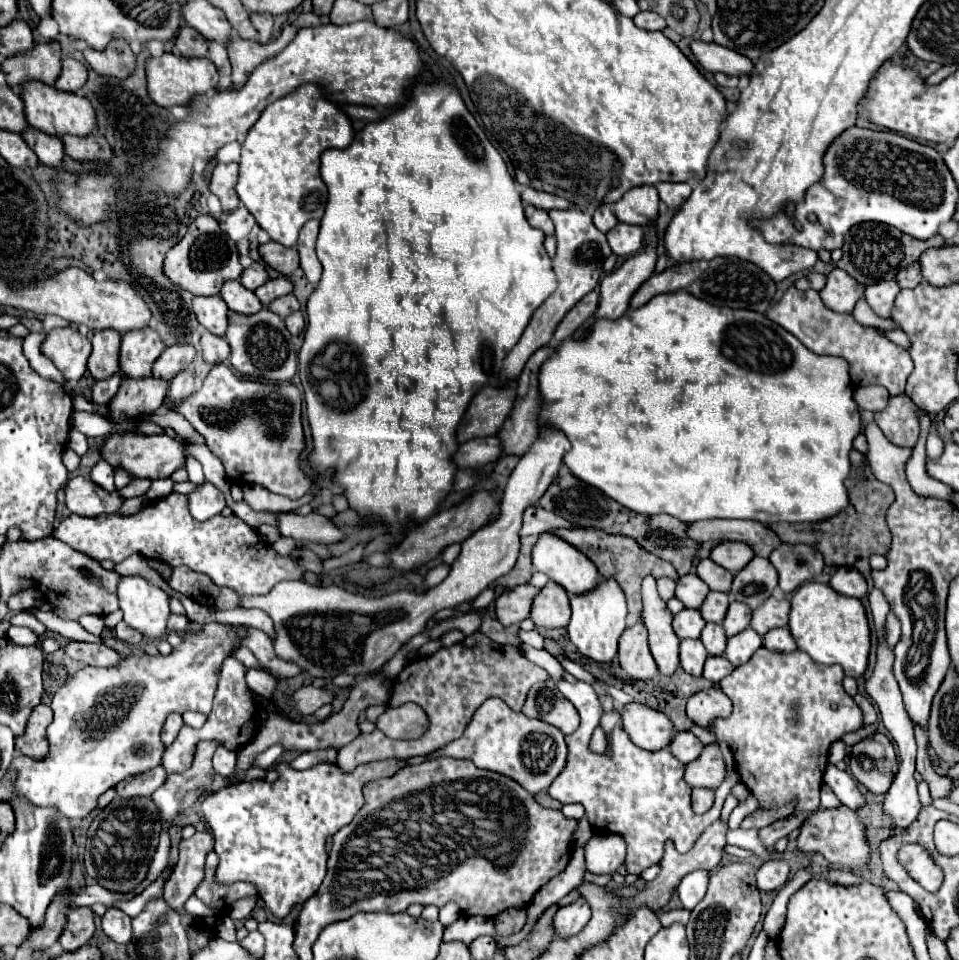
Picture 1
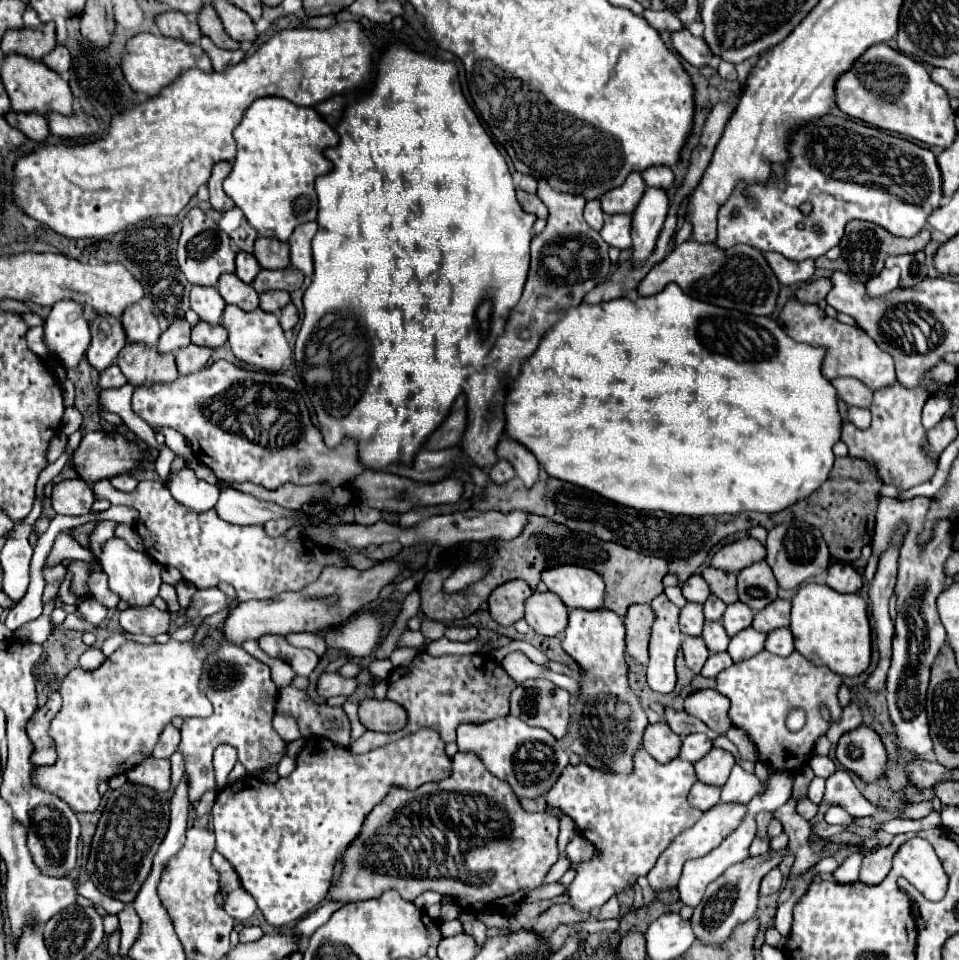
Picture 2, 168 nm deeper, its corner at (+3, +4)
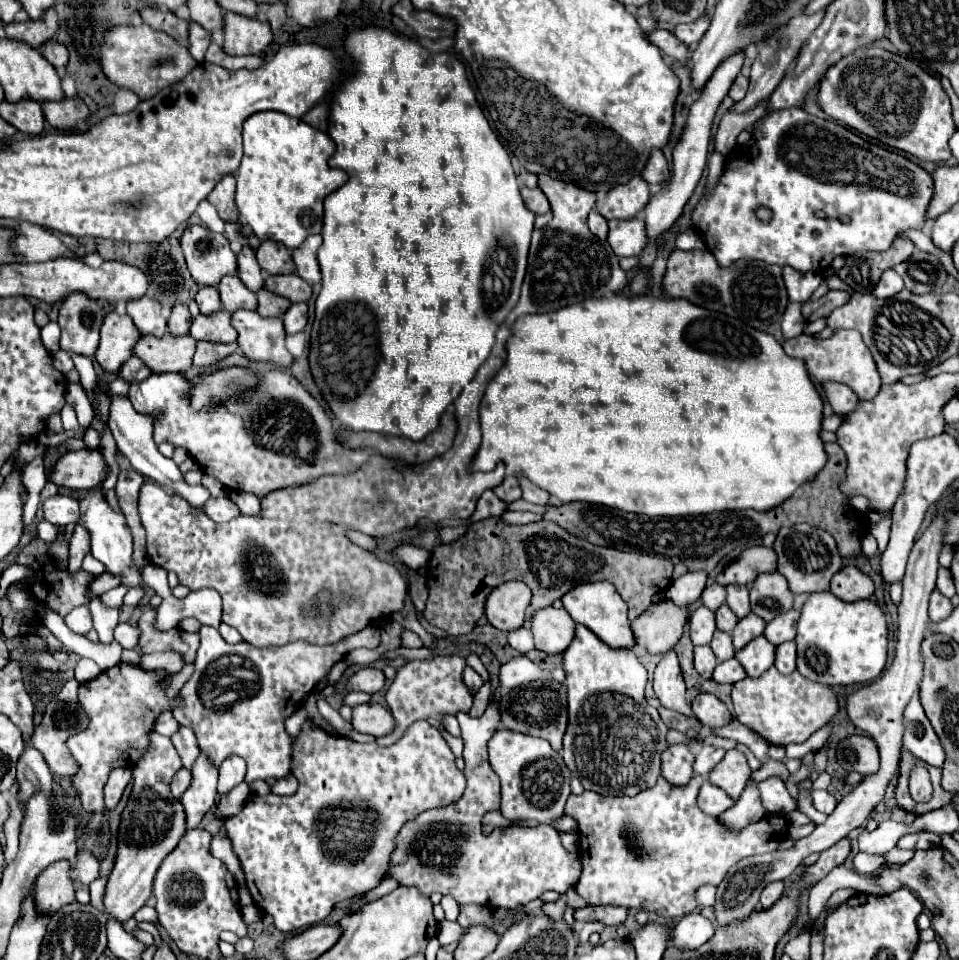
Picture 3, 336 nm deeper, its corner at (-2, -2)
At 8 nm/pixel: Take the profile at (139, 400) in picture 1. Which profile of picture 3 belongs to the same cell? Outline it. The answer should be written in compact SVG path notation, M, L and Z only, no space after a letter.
M164 334L162 338L156 336L142 336L134 346L134 354L140 356L146 364L150 364L152 372L178 372L182 374L192 366L196 340L186 336L172 336Z

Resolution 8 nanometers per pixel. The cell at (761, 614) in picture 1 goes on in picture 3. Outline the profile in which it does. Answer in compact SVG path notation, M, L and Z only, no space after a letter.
M788 610L780 616L776 616L764 630L764 636L768 638L768 642L772 642L774 646L794 640L796 638L796 622L800 618L798 610Z

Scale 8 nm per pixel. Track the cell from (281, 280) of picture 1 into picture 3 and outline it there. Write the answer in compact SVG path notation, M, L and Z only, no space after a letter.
M288 274L288 276L268 276L264 288L268 288L270 292L288 298L290 302L306 302L312 296L312 288L308 286L308 282L304 282L300 276L296 274Z

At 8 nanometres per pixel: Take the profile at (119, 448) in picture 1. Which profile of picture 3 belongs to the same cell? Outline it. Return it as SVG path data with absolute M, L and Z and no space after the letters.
M68 450L50 468L48 480L58 488L92 490L106 478L106 464L98 450Z

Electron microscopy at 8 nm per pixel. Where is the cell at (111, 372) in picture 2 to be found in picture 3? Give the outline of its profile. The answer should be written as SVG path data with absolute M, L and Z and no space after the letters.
M132 356L128 362L124 362L124 366L120 368L120 376L126 380L126 382L136 382L136 380L144 380L152 374L152 370L138 358L138 356Z

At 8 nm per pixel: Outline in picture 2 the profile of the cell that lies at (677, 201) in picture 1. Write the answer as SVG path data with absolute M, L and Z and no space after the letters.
M651 168L651 170L645 170L641 176L647 186L661 188L661 190L669 190L675 182L675 174L671 172L671 168Z

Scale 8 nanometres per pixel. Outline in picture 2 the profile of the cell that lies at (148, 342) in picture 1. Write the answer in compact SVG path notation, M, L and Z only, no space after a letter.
M139 304L131 306L131 310L127 310L127 314L123 314L121 324L125 328L129 342L139 342L139 344L145 344L147 348L157 346L157 340L161 336L159 322L151 312L149 314L143 312Z

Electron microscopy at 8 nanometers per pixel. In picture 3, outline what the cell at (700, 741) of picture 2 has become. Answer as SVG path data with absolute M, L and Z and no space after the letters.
M704 746L698 754L696 754L696 762L694 762L694 774L700 774L700 776L708 776L710 770L724 758L726 750L720 750L720 748L714 748L714 746Z

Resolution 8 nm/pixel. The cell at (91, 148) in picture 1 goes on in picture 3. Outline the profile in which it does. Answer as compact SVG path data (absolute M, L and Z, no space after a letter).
M72 96L72 98L64 98L60 102L42 102L42 112L44 118L50 122L50 126L54 126L56 130L70 130L74 128L80 120L88 118L88 106L82 102L80 96Z

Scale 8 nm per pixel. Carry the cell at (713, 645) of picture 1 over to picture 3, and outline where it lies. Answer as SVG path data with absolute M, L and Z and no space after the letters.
M720 630L714 632L714 638L712 638L712 642L710 642L710 648L714 650L714 654L716 654L716 658L718 658L720 662L722 662L722 660L730 660L730 658L734 658L734 654L736 654L736 650L734 650L734 646L732 646L732 636L726 634L726 632L720 632Z

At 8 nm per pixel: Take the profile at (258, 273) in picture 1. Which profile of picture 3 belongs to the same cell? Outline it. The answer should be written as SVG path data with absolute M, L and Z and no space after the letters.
M242 246L238 254L238 276L252 292L258 292L264 286L264 272L256 262L252 246Z

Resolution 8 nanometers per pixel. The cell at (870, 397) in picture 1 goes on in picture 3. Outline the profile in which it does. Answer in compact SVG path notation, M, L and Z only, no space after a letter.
M830 380L830 382L824 382L822 388L824 388L824 394L826 394L826 400L830 402L832 410L838 416L844 416L846 412L852 412L852 408L856 408L858 396L848 386Z

